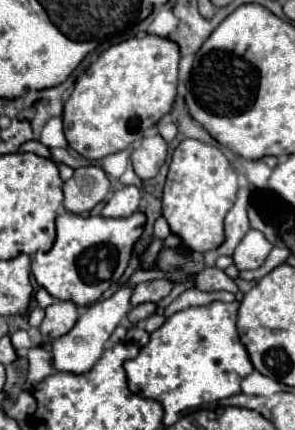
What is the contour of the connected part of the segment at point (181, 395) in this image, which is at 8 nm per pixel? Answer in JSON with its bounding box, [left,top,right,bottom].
[124,302,254,412]

